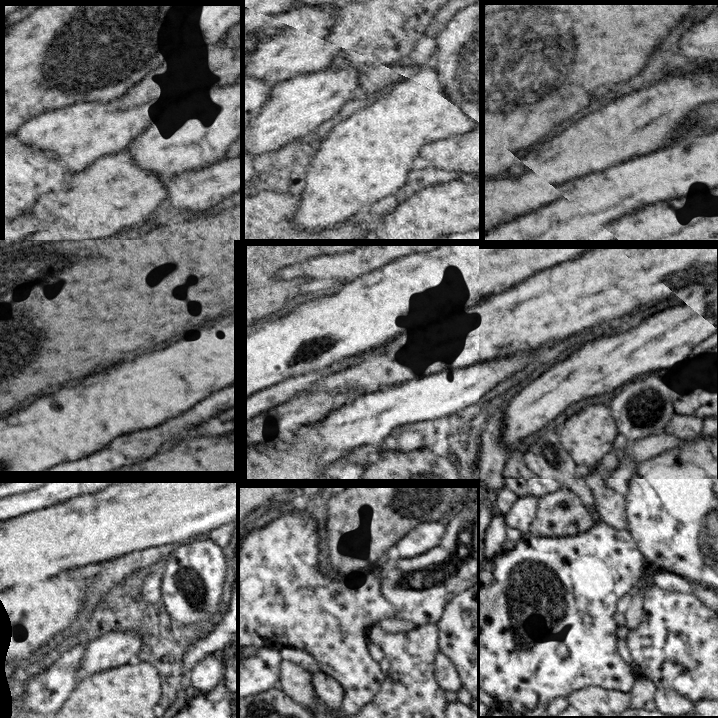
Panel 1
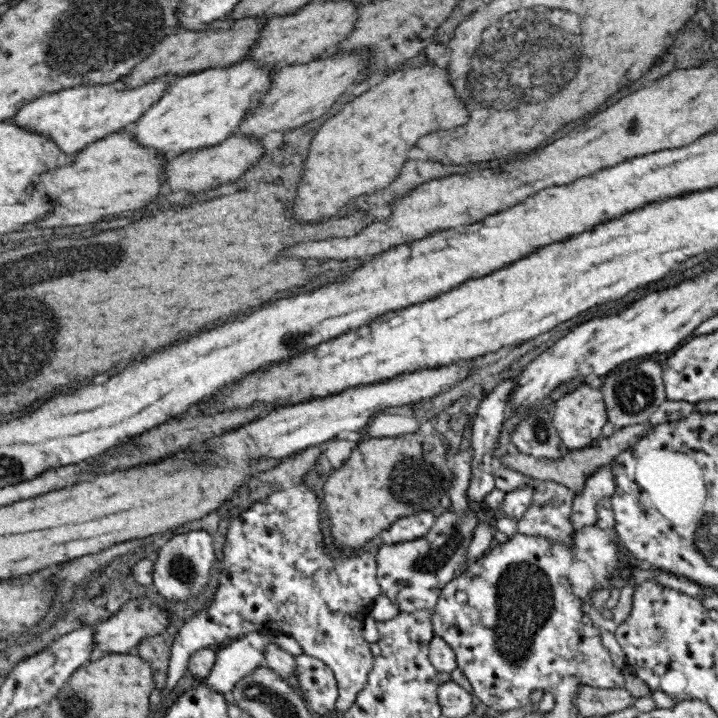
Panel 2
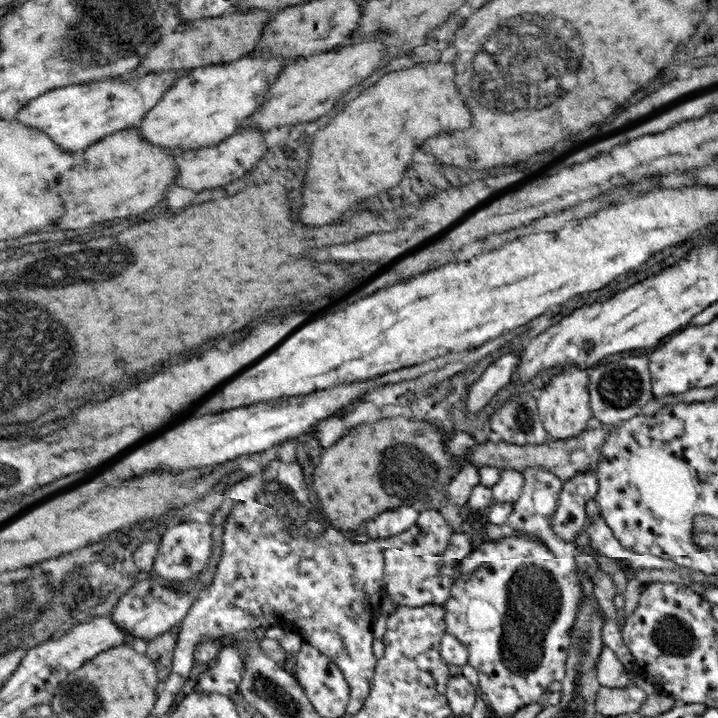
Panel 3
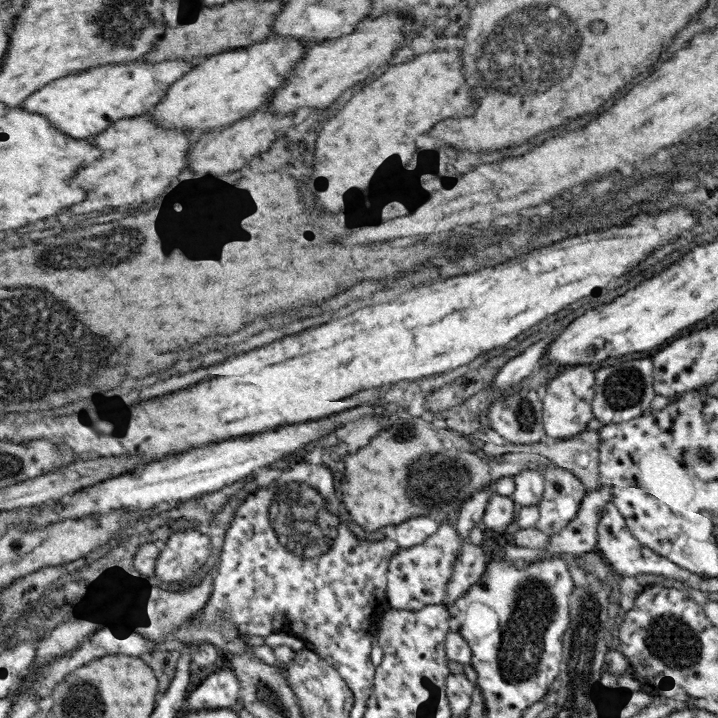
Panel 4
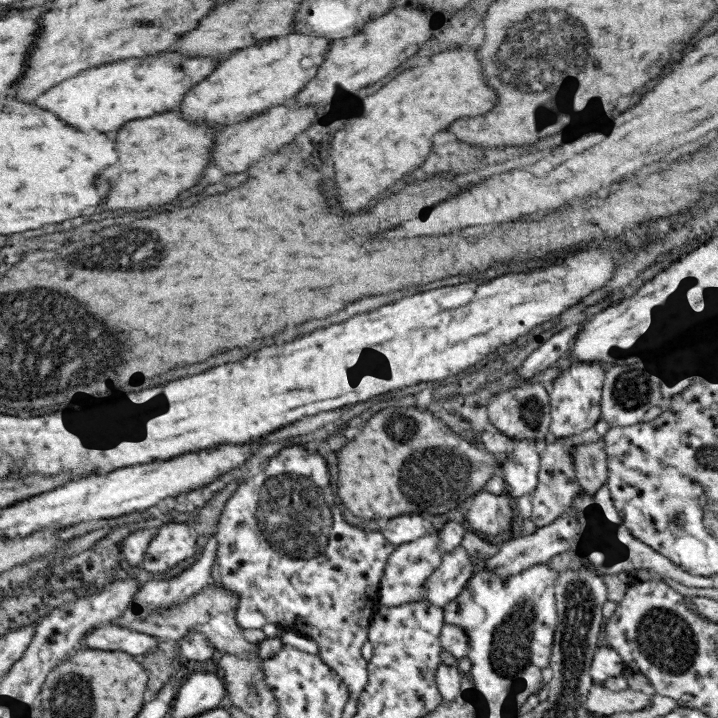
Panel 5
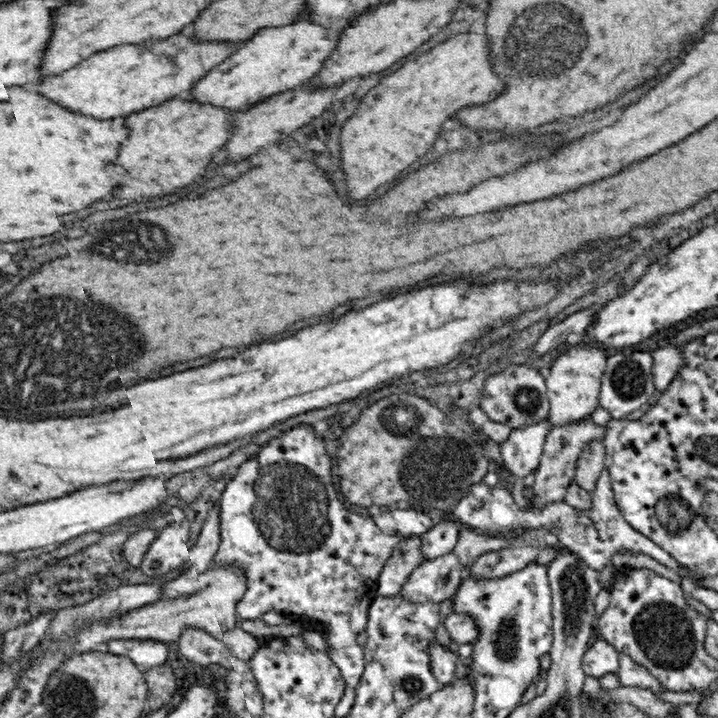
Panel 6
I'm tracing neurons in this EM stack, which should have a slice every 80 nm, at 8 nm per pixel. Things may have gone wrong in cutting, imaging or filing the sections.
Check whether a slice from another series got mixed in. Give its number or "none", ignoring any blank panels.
none

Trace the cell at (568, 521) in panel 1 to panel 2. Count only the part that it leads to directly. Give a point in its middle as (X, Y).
(550, 516)

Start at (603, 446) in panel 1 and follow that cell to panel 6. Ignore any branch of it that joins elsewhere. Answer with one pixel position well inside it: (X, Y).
(572, 389)

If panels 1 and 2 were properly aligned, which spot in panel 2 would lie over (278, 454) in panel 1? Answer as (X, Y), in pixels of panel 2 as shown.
(262, 442)

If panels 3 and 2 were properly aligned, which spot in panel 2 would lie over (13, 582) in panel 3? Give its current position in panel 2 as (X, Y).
(8, 590)

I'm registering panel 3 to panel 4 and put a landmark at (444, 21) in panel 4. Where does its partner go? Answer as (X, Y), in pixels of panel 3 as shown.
(445, 28)

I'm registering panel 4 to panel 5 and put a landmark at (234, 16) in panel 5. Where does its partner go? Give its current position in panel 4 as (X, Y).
(226, 13)

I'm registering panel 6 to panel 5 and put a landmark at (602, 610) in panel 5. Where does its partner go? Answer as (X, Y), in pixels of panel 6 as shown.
(599, 603)

